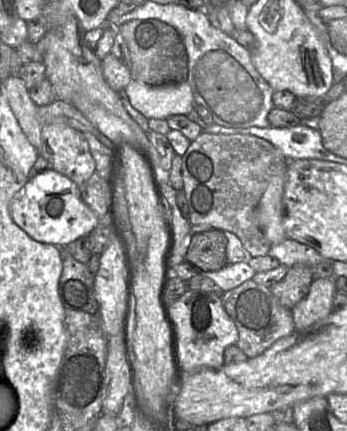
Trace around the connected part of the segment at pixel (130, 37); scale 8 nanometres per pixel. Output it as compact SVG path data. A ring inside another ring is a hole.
M157 19L131 20L118 29L131 57L131 77L152 86L186 82L189 58L183 36L172 26Z

